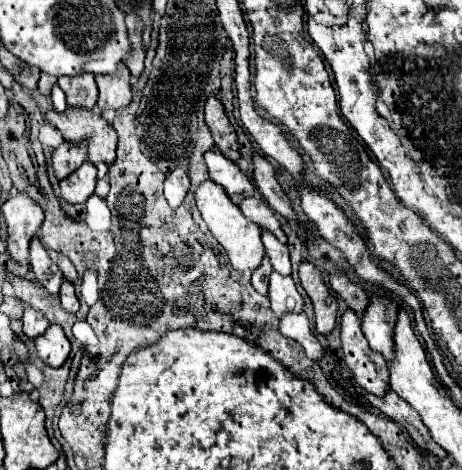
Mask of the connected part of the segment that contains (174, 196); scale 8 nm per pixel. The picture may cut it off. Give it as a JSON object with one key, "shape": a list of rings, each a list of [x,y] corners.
{"shape":[[[183,166],[175,168],[175,170],[167,176],[167,180],[165,180],[165,198],[167,198],[167,202],[169,202],[173,208],[181,206],[183,200],[185,200],[185,196],[187,196],[189,186],[191,186],[191,180],[189,180],[189,176],[187,176],[187,170],[185,170]]]}

